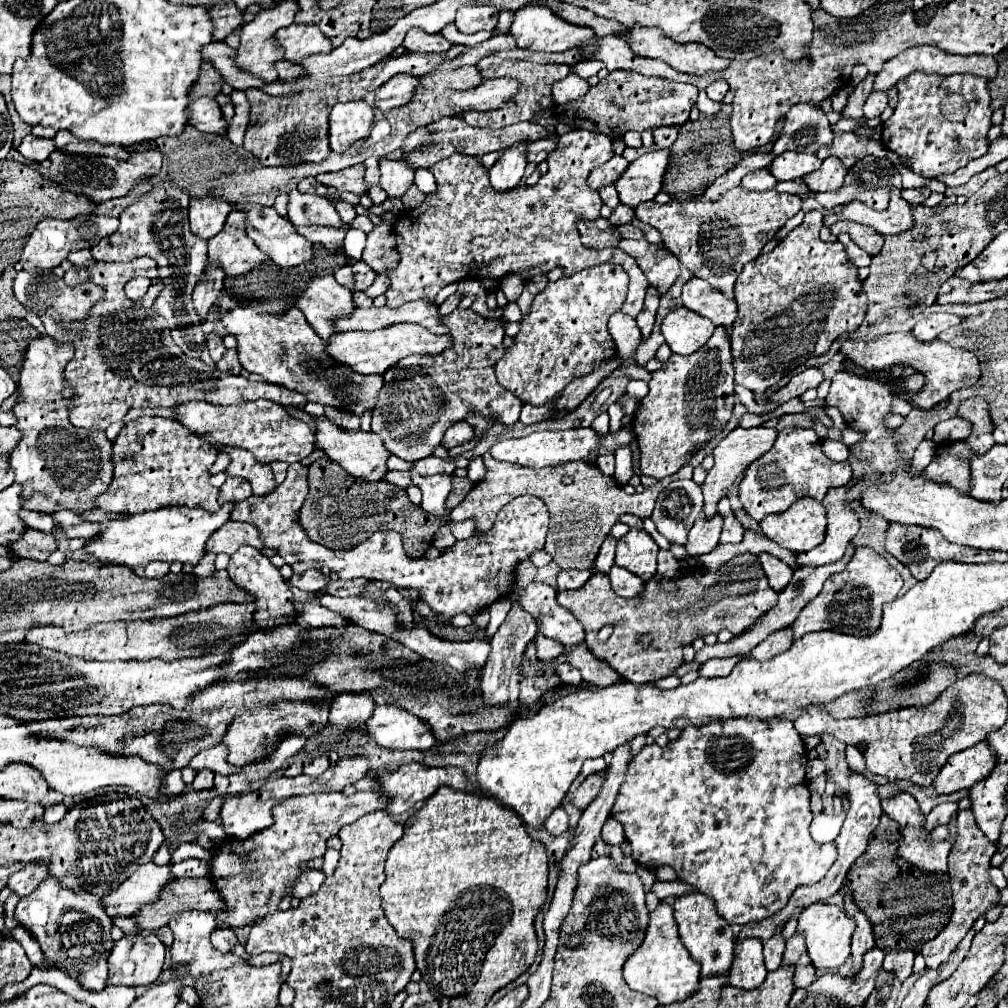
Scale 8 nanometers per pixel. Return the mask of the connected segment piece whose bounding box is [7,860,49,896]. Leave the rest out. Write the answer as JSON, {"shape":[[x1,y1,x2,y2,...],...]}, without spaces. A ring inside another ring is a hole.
{"shape":[[41,860,29,862,25,868,13,872,13,874,9,876,9,884,7,884,7,886,9,886,13,892,17,892,19,896,27,896,27,894,31,894,31,892,37,888,37,884,39,884,47,874,49,874,49,868,47,868]]}

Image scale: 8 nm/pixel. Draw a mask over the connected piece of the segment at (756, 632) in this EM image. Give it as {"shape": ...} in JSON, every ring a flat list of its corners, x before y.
{"shape":[[849,544,847,554,845,554,839,562,833,562,833,564,827,564,827,566,819,566,819,568,797,568,797,570,793,572,791,582,779,592,777,604,775,604,771,610,767,610,767,612,755,622,755,626,747,628,747,630,745,630,743,634,739,634,739,636,733,636,733,640,729,640,729,642,725,642,725,644,721,644,721,642,715,642,713,646,707,646,707,644,705,644,699,652,695,652,695,658,693,658,693,660,695,660,697,664,703,664,703,662,707,662,707,660,711,660,711,658,729,658,729,656,749,654,751,648,755,648,755,646,757,646,761,640,765,640,769,634,773,634,773,632,777,632,777,630,783,630,785,626,789,626,789,624,793,622,793,618,799,614,799,608,805,606,805,604,813,598,813,594,819,594,819,588,823,586,823,582,825,582,831,574,835,574,835,572,839,572,839,570,845,568,847,558,851,558,851,550,853,550,853,544]]}

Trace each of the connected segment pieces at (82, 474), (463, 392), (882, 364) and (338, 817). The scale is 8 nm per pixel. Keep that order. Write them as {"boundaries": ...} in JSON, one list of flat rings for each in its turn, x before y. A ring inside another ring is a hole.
{"boundaries":[[[39,336,29,340,23,366,19,372,19,388,17,388,17,404,13,406,13,414,17,416,15,428,21,432,21,440,9,454,9,468,15,474,15,482,21,490,21,506,25,510,51,514,55,510,73,510,83,512,93,508,91,502,97,494,107,490,111,482,111,442,105,438,105,432,99,430,79,430,71,426,67,418,65,398,69,398,71,386,63,382,63,368,73,358,73,344,59,344,55,338]],[[471,308,469,310,455,310,449,316,441,318,443,326,449,328,449,336,453,340,453,346,443,350,441,354,435,356,407,356,397,366,389,368,383,374,383,388,379,390,375,408,371,410,371,430,381,436,383,446,401,460,419,460,431,454,431,450,441,444,443,432,463,420,469,412,479,412,485,418,489,416,491,420,499,420,499,424,515,424,519,420,519,410,521,404,519,400,507,392,503,386,499,386,495,378,495,364,505,356,503,352,503,328,495,324,495,320,487,320,479,314,475,314]],[[891,332,891,334,877,336,871,342,845,338,845,340,841,340,841,352,869,372,871,370,889,370,891,366,899,366,899,364,911,366,913,370,917,370,925,376,929,400,937,400,937,402,945,400,953,390,975,384,975,380,979,378,979,362,975,358,975,354,971,354,963,348,953,348,947,342,941,342,937,338,931,342,921,342,913,336,913,332]],[[375,790,355,792,351,796,345,796,341,792,291,796,291,798,285,798,273,806,271,812,273,812,275,822,267,830,259,830,245,840,227,838,223,844,219,844,219,848,215,846,215,850,211,852,211,858,209,858,209,876,211,876,211,882,215,884,217,892,221,894,221,898,225,902,225,910,219,912,219,914,223,914,223,920,233,928,243,928,243,926,257,924,267,914,277,910,281,898,291,894,291,884,297,882,305,870,309,870,307,864,313,858,321,858,325,854,325,842,331,836,335,836,341,830,341,826,355,822,357,818,361,818,363,814,367,814,371,810,385,808,385,802,387,802,387,798]]]}

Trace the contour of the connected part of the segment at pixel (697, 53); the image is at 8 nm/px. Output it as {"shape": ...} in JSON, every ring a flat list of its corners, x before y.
{"shape":[[635,26,635,30,631,30,631,36,633,38,629,46,637,56,659,58,683,74,701,76,709,72,721,72,731,64,731,60,717,56,707,46,693,42,679,44,659,34,659,30,643,30,641,26]]}

